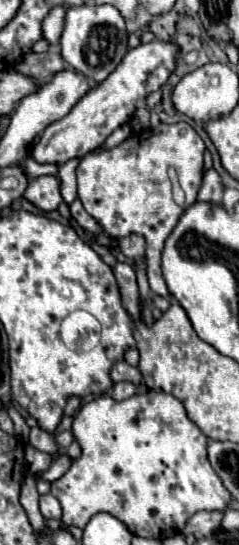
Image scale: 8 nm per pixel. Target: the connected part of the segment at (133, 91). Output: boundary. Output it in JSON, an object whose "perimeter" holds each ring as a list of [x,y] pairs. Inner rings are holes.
{"perimeter":[[[151,40],[149,44],[139,44],[137,48],[129,50],[123,62],[107,76],[107,80],[89,90],[89,94],[85,94],[65,118],[53,122],[43,130],[41,140],[31,150],[31,156],[39,164],[61,166],[67,160],[83,158],[87,152],[99,148],[115,128],[119,128],[133,116],[135,104],[139,100],[167,82],[169,74],[175,68],[175,52],[177,48],[173,44],[159,40]]]}

